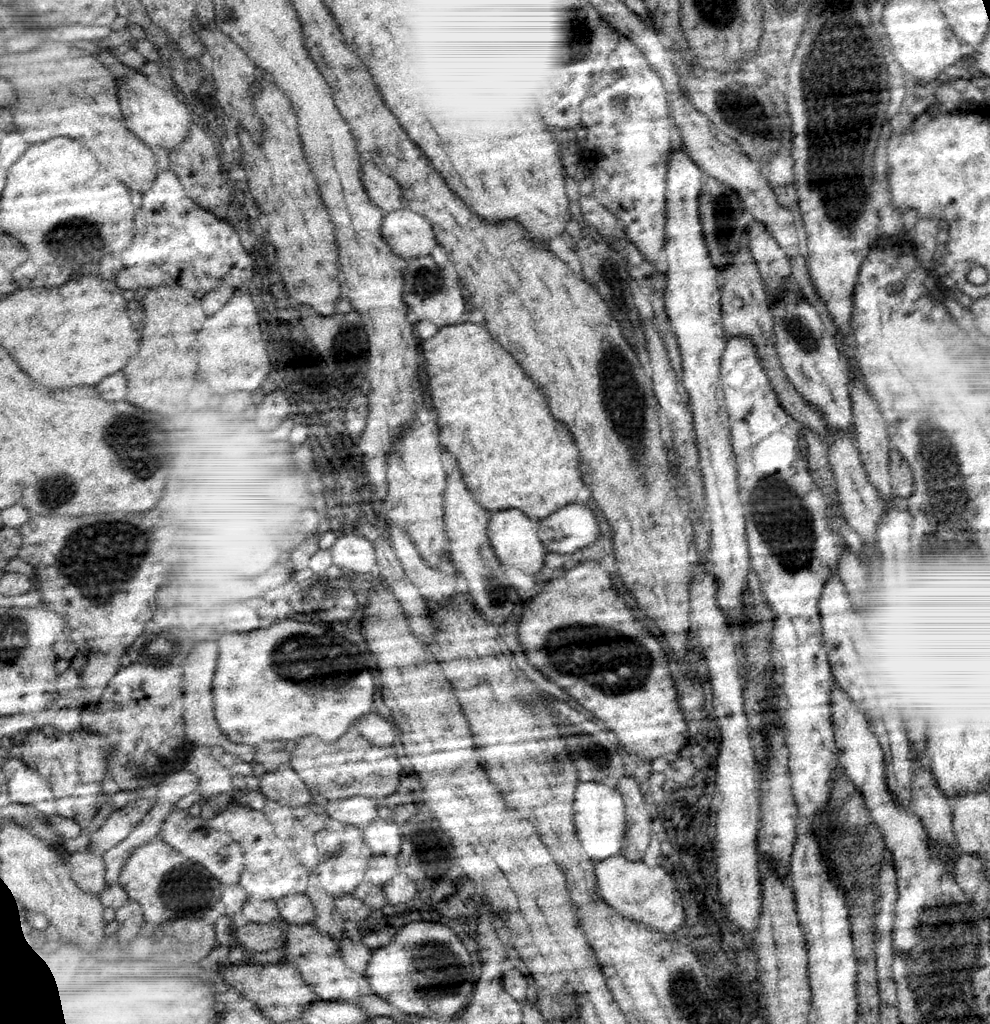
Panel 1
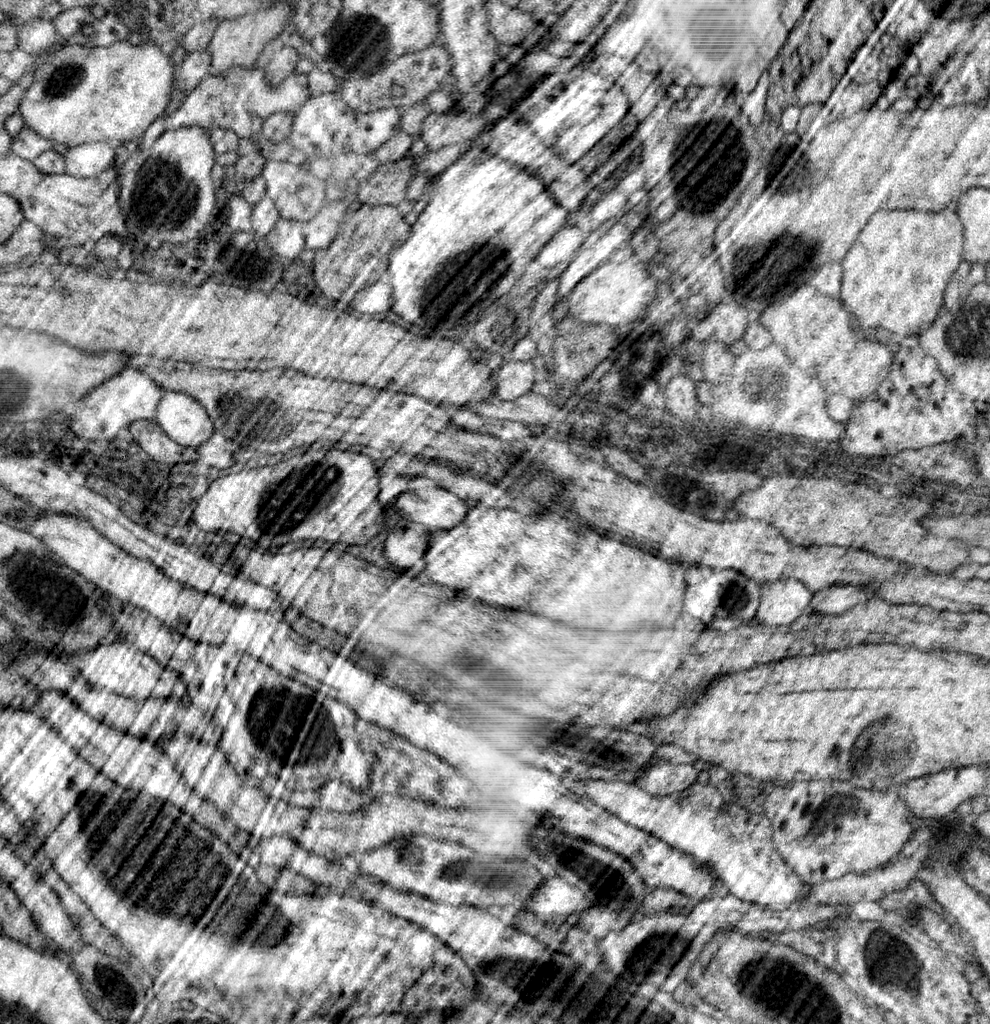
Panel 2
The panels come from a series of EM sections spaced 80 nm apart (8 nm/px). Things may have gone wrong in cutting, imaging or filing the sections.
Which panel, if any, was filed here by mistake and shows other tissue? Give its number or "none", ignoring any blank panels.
none

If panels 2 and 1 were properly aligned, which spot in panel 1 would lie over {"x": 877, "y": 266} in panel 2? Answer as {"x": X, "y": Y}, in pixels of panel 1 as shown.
{"x": 75, "y": 353}

